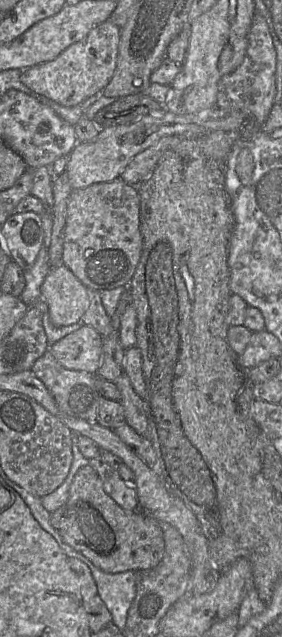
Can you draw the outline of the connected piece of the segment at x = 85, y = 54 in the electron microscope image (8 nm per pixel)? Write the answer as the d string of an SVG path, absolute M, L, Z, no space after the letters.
M109 20L94 27L84 39L70 45L52 61L23 70L21 82L34 91L65 107L80 105L89 97L102 93L112 78L118 57L121 29Z

